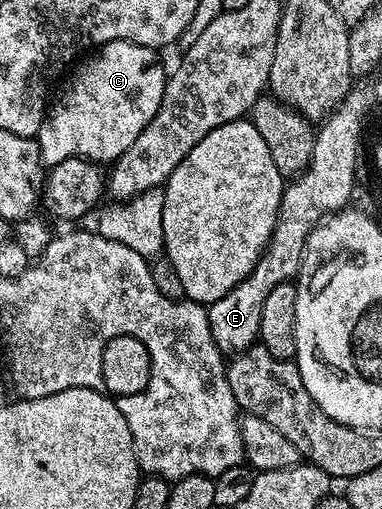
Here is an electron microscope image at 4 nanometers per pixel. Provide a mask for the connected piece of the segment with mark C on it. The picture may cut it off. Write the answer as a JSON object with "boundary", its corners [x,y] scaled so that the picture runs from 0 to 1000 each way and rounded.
{"boundary":[[[304,79],[254,92],[225,112],[191,132],[194,147],[175,157],[162,187],[128,202],[99,253],[105,306],[123,328],[181,310],[296,322],[387,251],[419,196],[429,196],[440,138],[414,116],[416,100]]]}

